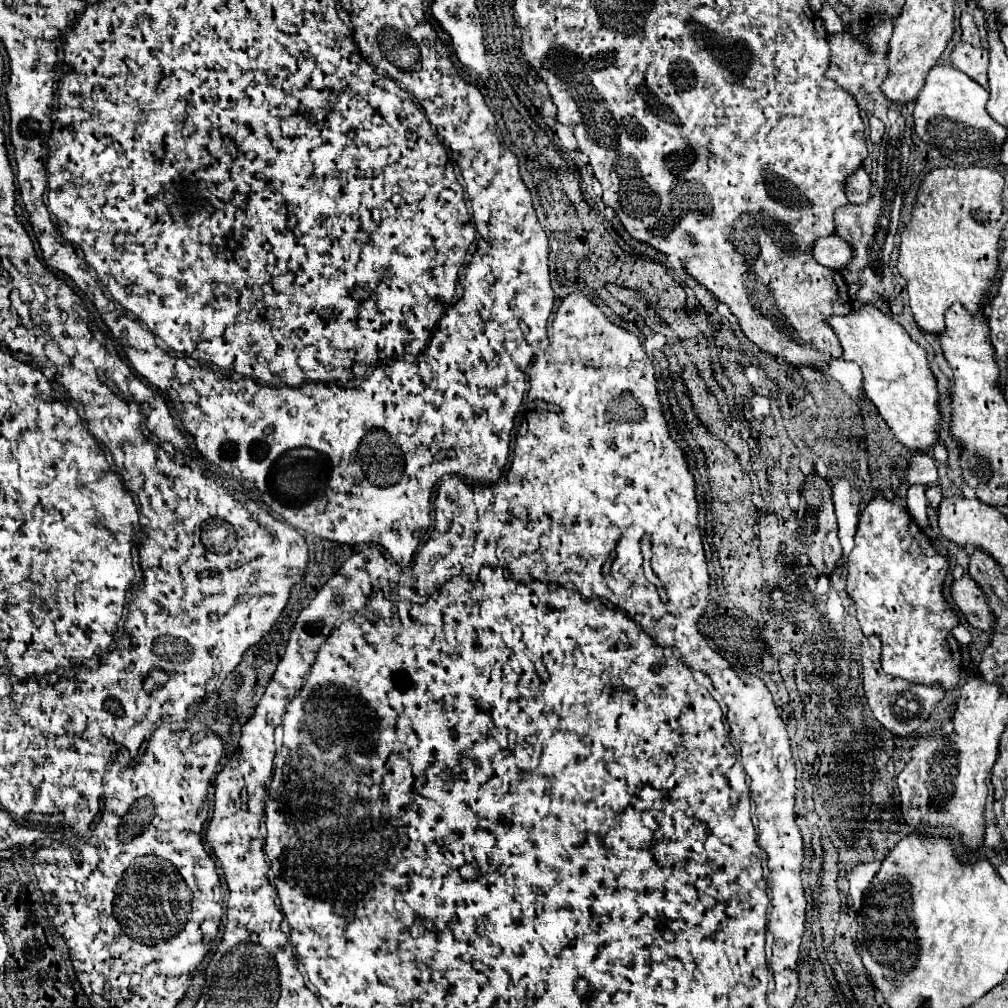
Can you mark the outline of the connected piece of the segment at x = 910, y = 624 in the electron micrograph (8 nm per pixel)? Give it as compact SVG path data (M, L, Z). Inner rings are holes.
M878 490L864 508L854 540L856 546L848 558L848 594L856 602L856 618L864 636L878 636L882 642L884 672L912 684L940 684L946 692L956 688L962 678L962 646L952 636L952 628L960 624L958 612L948 606L942 592L950 568L948 558L938 554L934 542L914 522L910 512L886 500L882 490Z

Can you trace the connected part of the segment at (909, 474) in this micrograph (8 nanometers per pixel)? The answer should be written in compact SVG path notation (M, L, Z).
M916 454L910 458L908 470L906 470L906 480L908 484L924 484L930 486L938 478L936 474L936 462L928 454Z

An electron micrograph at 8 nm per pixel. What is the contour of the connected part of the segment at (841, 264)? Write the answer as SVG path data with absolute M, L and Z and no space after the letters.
M832 234L832 236L826 236L826 238L820 238L816 242L816 248L814 248L814 256L818 262L822 262L826 268L832 268L832 270L842 270L850 264L850 260L854 258L854 248L842 240L842 236L838 234Z

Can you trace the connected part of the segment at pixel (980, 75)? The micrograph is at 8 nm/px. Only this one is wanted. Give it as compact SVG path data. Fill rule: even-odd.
M958 42L950 56L954 68L968 74L982 86L988 86L986 70L988 70L988 50L982 46L972 46L966 42Z

